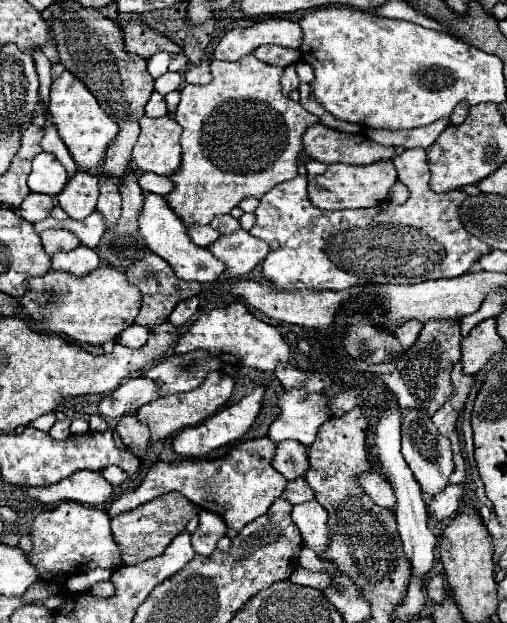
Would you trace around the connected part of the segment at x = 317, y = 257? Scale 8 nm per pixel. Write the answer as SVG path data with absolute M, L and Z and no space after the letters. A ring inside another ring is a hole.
M407 149L403 155L395 157L393 159L395 167L397 167L398 179L407 187L409 190L409 198L403 205L395 205L391 201L383 201L379 203L377 207L372 208L358 208L358 209L344 209L336 211L328 211L323 209L317 209L315 205L311 205L309 197L307 197L307 179L303 175L297 175L295 179L289 179L289 181L283 181L279 185L275 185L271 191L267 191L261 201L259 201L259 207L255 211L257 215L257 223L253 225L251 229L251 235L253 237L259 237L263 239L265 243L269 243L269 255L267 259L263 261L263 279L275 279L275 287L277 289L315 289L315 291L323 291L323 289L349 289L349 287L357 287L357 285L369 285L369 283L421 283L421 281L429 281L429 279L443 279L443 277L459 277L463 273L467 273L471 269L471 265L489 251L487 243L483 243L479 237L471 235L461 217L459 217L459 209L463 205L463 201L469 197L465 191L457 189L457 191L449 191L449 193L433 193L429 188L430 170L427 165L427 159L425 159L425 151L423 149ZM337 237L343 237L343 245L339 243L333 243Z

